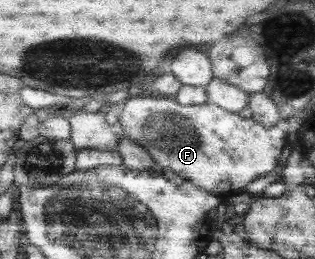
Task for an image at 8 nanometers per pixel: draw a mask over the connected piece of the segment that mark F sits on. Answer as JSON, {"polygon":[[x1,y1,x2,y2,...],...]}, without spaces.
{"polygon":[[139,96,135,99,129,99,124,102,122,112,118,116,119,125,116,127,118,132,124,133,127,139,134,141,144,147,153,156,154,163,161,166,161,168,168,168,177,176,180,176,184,181,189,181,201,189,207,190,209,193,217,194,219,197,225,199,230,195,235,195,243,191,245,185,250,181,257,180,257,177,265,176,265,173,272,172,276,169,277,158,279,153,283,151,283,147,288,144,286,139,286,132,289,131,285,121,279,121,271,127,261,125,259,122,251,121,251,119,243,119,241,113,233,113,229,110,223,109,219,105,205,103,203,105,181,105,173,97,157,97,157,96]]}

